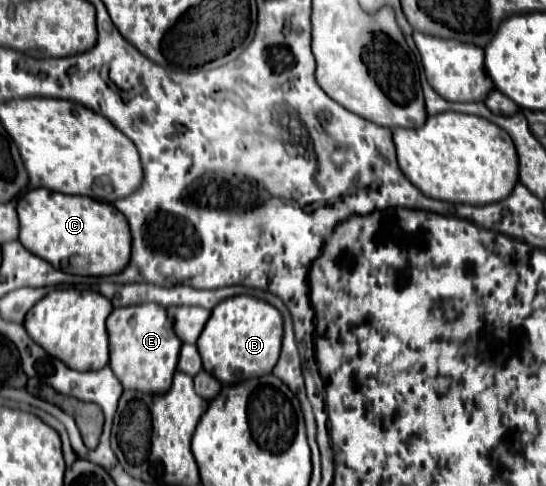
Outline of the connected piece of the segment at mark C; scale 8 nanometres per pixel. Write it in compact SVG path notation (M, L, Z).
M39 187L29 189L17 201L17 215L19 241L23 247L59 271L75 275L113 275L119 273L131 257L127 219L111 203Z

